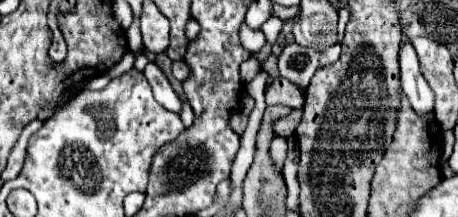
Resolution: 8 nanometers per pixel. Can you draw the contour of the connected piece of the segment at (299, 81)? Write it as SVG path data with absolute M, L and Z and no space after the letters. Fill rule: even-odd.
M293 42L287 44L279 56L279 74L297 84L301 90L305 90L315 70L333 64L339 58L339 54L341 44L335 44L325 52L311 52L311 48L303 48L297 42Z

